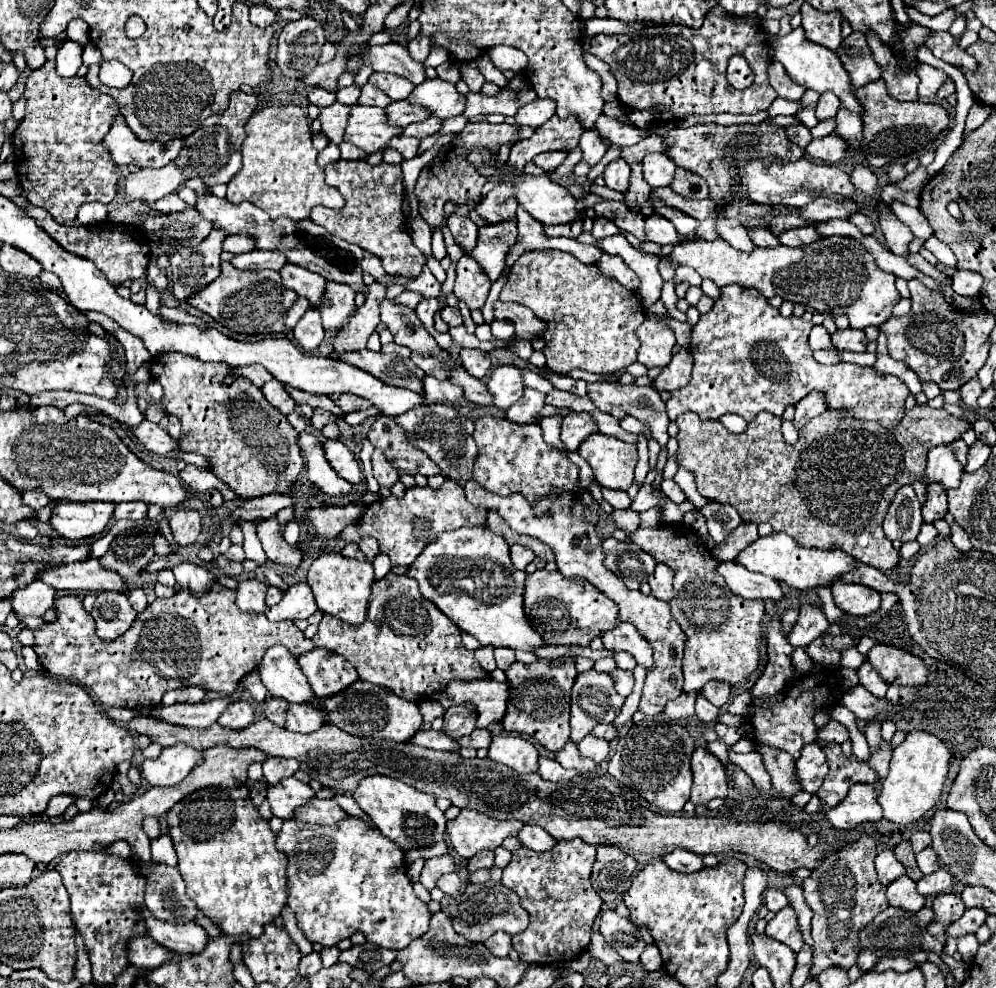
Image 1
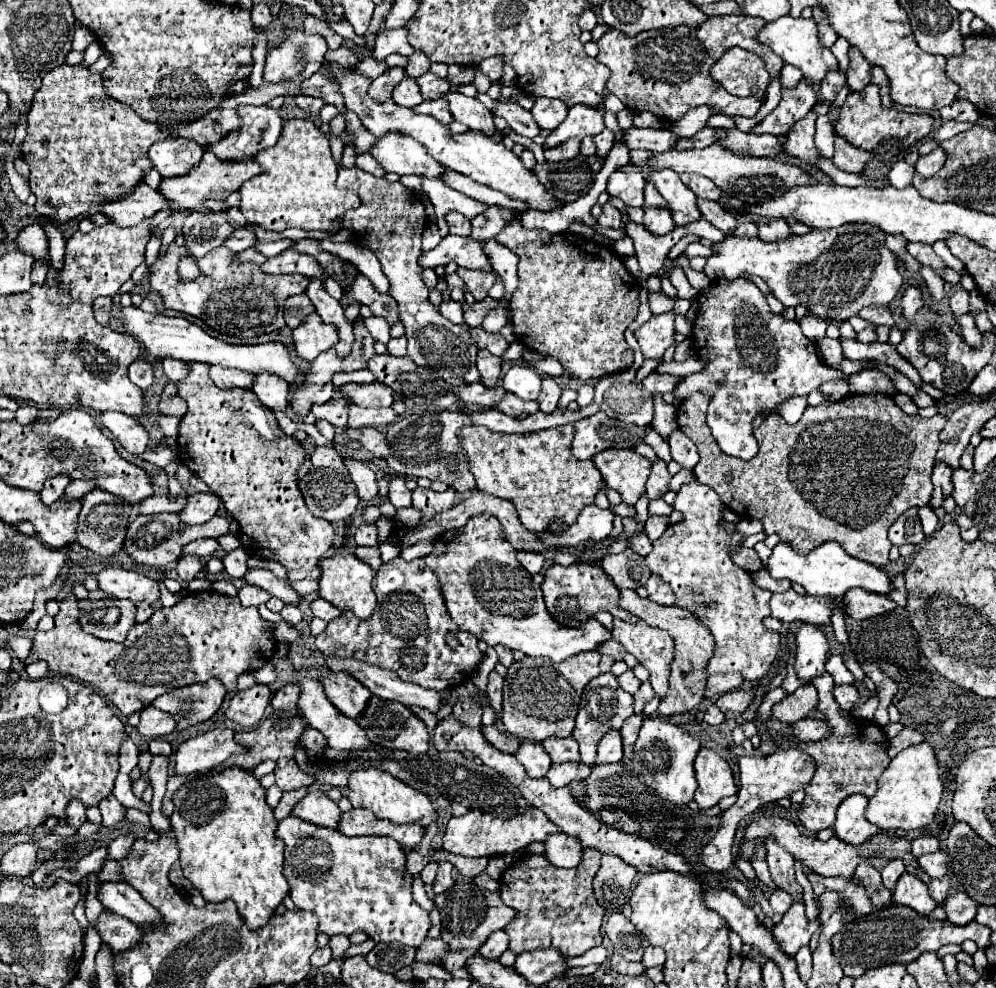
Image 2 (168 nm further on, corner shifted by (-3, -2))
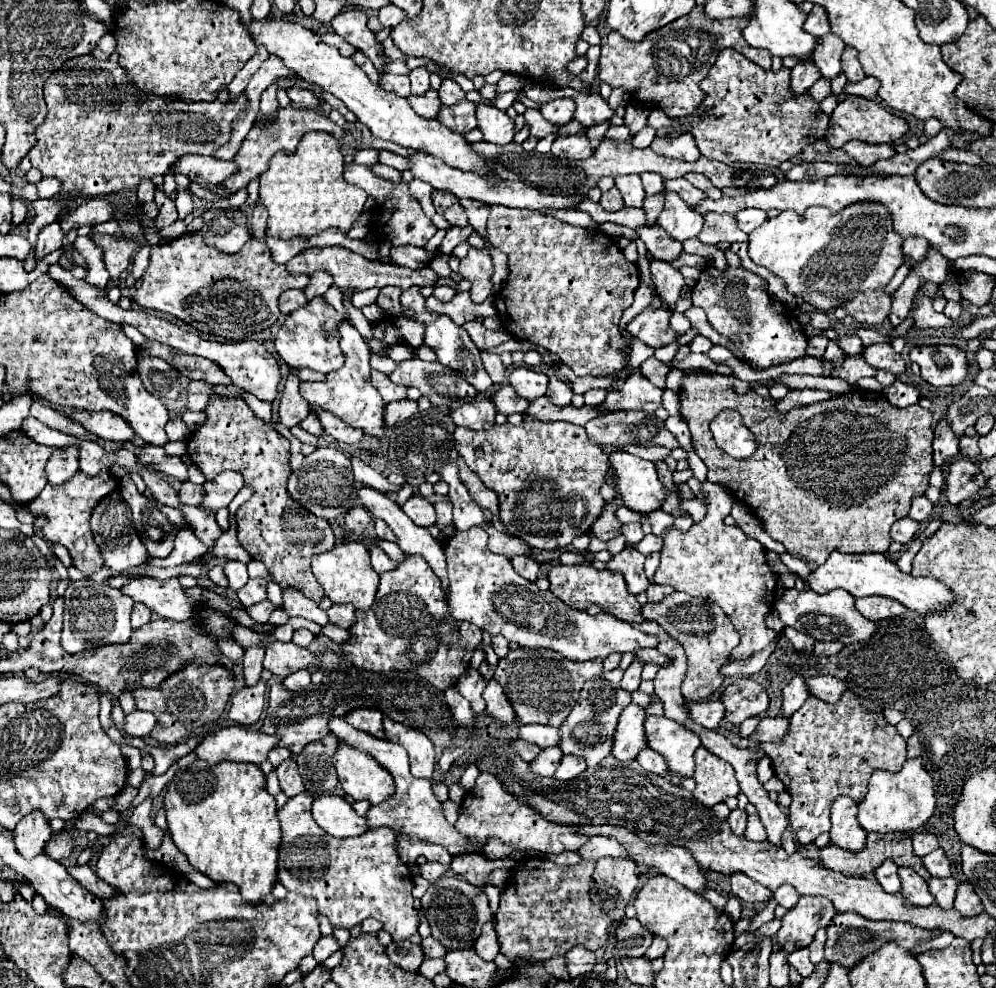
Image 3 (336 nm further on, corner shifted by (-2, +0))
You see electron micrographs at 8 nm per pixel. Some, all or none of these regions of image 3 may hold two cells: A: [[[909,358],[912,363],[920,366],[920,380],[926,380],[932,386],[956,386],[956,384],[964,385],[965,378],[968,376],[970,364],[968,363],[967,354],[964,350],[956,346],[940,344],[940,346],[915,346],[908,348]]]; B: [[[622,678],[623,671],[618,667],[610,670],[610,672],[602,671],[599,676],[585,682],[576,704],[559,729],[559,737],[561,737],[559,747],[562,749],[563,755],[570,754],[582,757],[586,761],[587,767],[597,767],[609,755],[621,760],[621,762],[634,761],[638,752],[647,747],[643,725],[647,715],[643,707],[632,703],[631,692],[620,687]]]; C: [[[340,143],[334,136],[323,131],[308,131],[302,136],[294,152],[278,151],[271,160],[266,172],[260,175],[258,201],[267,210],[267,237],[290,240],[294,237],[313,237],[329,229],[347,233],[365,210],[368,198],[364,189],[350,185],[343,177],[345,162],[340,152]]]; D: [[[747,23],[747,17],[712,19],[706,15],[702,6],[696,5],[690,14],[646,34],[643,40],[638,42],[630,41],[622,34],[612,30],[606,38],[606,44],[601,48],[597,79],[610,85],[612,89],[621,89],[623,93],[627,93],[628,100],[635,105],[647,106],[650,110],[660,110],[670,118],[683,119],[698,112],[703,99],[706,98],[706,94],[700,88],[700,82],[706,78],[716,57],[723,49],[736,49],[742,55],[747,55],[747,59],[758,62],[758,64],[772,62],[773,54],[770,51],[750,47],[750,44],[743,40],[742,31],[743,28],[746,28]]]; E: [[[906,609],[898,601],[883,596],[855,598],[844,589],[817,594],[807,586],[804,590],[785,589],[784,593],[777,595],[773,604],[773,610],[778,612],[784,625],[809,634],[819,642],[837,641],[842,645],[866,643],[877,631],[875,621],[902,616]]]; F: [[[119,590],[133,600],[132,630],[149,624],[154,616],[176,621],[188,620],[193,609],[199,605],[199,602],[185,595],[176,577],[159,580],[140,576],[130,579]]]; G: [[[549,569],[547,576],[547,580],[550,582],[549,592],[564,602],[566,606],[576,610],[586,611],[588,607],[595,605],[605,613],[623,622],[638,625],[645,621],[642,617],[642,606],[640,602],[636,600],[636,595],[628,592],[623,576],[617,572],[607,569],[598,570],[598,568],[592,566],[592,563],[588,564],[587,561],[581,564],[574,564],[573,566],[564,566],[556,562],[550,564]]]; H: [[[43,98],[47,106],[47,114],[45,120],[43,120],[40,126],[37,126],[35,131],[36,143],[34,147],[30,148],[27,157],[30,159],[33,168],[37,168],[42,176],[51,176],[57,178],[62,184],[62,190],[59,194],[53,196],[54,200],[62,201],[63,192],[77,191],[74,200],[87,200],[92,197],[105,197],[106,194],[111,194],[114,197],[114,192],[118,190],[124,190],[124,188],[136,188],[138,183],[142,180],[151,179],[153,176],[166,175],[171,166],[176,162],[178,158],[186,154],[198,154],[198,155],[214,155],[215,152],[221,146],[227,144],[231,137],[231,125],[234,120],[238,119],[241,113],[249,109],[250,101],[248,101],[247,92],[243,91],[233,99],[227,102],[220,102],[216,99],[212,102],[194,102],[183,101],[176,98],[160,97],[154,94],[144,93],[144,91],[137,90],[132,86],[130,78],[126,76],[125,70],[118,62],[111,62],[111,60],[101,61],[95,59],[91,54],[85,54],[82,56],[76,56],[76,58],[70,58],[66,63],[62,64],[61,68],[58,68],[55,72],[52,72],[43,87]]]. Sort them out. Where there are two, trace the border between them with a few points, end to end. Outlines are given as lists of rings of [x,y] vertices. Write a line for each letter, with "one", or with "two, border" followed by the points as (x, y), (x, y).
A: one
B: two, border (631, 703), (620, 713), (617, 719), (612, 734), (611, 754)
C: one
D: one
E: two, border (855, 598), (854, 606), (866, 618), (874, 621)
F: two, border (133, 603), (136, 601), (143, 603), (154, 615)
G: one
H: one

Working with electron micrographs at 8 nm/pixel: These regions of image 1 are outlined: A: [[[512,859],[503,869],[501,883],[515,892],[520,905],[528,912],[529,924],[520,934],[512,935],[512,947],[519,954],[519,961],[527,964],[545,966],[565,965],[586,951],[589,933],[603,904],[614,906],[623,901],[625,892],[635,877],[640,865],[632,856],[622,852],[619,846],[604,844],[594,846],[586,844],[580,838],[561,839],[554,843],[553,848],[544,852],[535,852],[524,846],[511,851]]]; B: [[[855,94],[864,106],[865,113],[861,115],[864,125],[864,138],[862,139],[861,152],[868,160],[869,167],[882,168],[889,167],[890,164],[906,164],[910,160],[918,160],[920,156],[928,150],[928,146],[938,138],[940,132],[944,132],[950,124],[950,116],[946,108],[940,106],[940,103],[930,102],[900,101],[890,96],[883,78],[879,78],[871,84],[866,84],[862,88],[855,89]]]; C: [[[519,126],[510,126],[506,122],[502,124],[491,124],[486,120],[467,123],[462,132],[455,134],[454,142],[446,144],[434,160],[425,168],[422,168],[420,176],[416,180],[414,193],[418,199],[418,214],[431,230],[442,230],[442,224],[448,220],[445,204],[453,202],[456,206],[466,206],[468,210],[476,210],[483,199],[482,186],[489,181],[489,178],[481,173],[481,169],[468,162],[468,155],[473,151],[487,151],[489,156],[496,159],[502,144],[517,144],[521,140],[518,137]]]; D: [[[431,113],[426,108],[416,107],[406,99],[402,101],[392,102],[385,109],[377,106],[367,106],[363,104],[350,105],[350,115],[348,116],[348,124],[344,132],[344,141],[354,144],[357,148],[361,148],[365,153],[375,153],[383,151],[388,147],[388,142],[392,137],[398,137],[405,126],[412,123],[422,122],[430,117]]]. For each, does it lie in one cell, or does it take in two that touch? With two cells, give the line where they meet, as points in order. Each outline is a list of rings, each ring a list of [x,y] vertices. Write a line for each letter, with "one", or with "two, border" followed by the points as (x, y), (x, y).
A: two, border (597, 847), (590, 870), (590, 881), (593, 889), (604, 903)
B: one
C: one
D: two, border (385, 109), (386, 120), (392, 125), (403, 128)

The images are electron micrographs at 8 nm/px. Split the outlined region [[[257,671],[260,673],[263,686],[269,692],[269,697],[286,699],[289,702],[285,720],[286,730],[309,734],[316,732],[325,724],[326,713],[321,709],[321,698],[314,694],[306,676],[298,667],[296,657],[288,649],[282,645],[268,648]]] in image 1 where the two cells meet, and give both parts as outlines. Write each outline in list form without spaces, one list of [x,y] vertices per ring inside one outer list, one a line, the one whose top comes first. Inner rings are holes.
[[[282,645],[266,650],[257,671],[269,697],[302,703],[312,701],[315,696],[306,676],[298,667],[296,657]]]
[[[316,695],[309,702],[289,703],[285,720],[286,730],[306,734],[316,732],[326,721],[326,713],[322,711],[321,705],[321,698]]]

